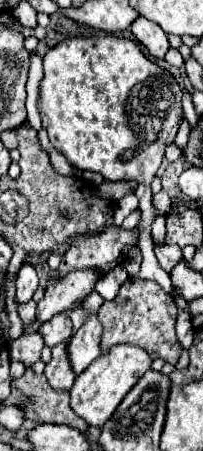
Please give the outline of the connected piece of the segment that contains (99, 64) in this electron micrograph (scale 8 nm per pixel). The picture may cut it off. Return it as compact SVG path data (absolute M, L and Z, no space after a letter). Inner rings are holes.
M71 37L61 41L57 47L49 49L43 57L45 77L39 87L39 111L43 119L43 127L49 133L51 145L65 155L65 159L83 171L95 171L101 173L107 181L137 181L138 188L135 195L139 199L138 209L141 211L139 231L141 237L138 245L143 251L143 263L141 263L138 278L157 281L159 285L169 285L169 273L163 271L159 265L155 253L153 253L153 241L151 236L151 221L157 215L151 203L151 181L163 161L165 147L175 141L175 135L179 131L179 125L183 121L183 109L181 109L181 97L183 89L177 83L177 79L153 61L149 61L139 45L131 39L123 37ZM133 87L141 89L135 105L135 127L129 123L127 117L127 101L133 91Z

